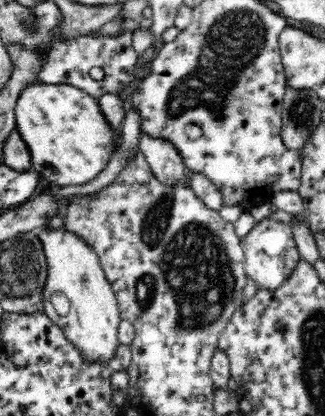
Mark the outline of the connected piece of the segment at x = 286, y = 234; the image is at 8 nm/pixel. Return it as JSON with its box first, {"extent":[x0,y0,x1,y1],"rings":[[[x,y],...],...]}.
{"extent":[242,217,301,293],"rings":[[[270,217],[256,222],[252,229],[242,239],[245,250],[244,266],[247,277],[255,281],[257,289],[261,292],[273,293],[281,287],[299,265],[301,256],[294,240],[292,227],[288,223],[275,221]]]}

